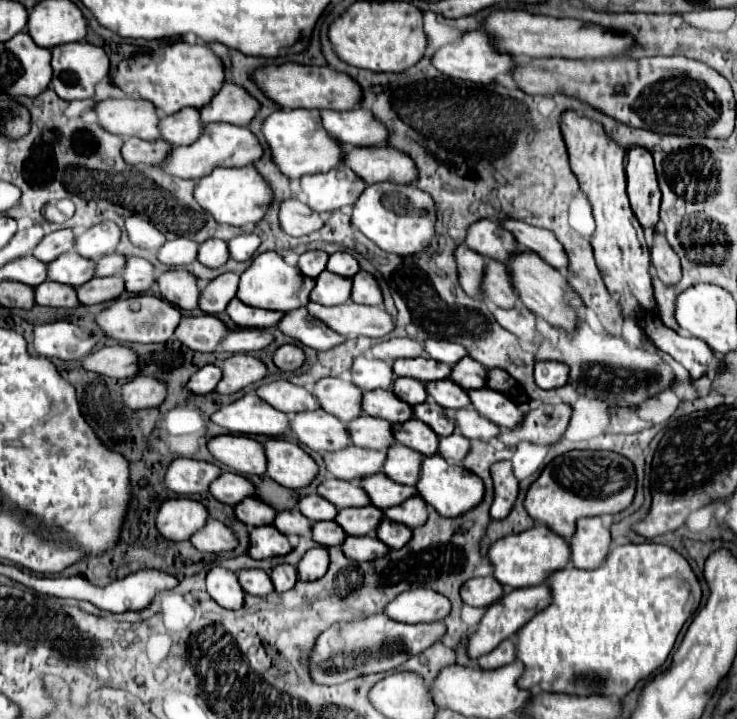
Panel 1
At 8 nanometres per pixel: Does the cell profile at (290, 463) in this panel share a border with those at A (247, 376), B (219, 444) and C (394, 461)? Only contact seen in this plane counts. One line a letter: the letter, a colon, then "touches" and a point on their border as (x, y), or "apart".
A: apart
B: touches (266, 458)
C: apart

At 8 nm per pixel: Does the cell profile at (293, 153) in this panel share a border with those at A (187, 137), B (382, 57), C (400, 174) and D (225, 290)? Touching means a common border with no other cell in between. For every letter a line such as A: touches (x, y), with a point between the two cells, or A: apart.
A: apart
B: apart
C: touches (343, 155)
D: apart

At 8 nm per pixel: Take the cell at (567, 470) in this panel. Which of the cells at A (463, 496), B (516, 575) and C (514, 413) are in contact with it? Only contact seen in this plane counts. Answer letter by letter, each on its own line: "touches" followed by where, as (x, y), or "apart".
A: apart
B: touches (552, 530)
C: apart

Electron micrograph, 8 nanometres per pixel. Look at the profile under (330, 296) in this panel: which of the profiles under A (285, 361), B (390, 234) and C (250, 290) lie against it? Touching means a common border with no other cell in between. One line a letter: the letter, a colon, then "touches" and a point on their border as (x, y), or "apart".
A: apart
B: apart
C: touches (311, 290)

